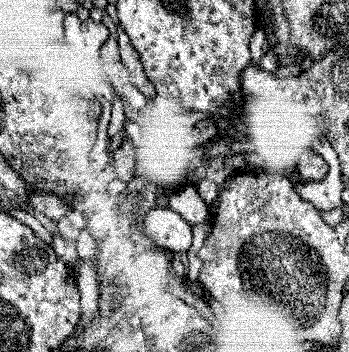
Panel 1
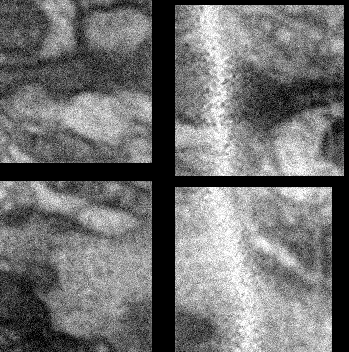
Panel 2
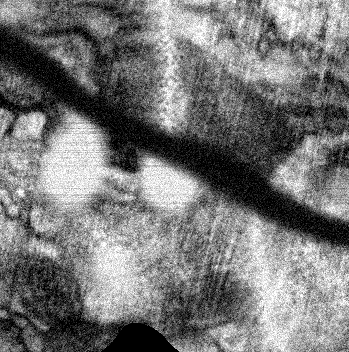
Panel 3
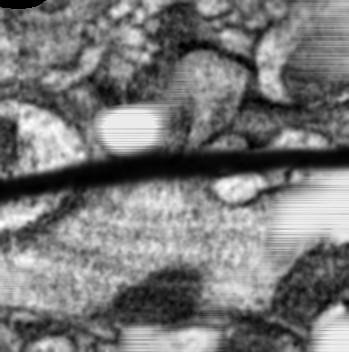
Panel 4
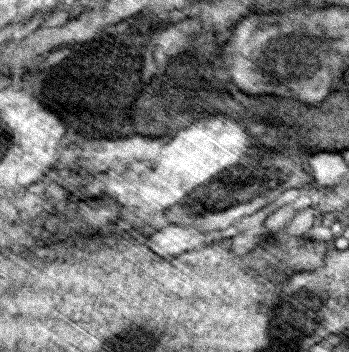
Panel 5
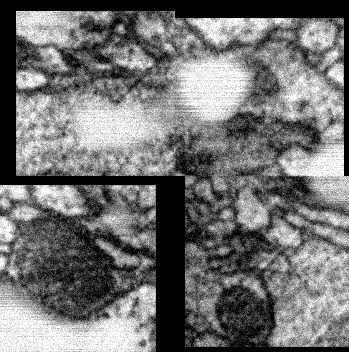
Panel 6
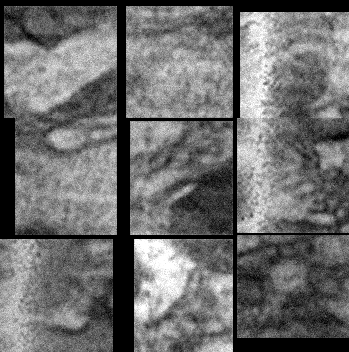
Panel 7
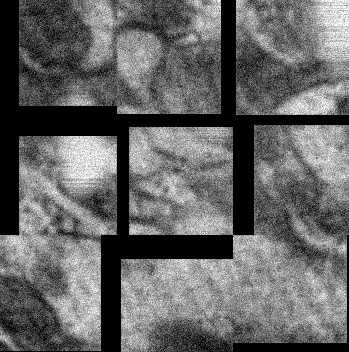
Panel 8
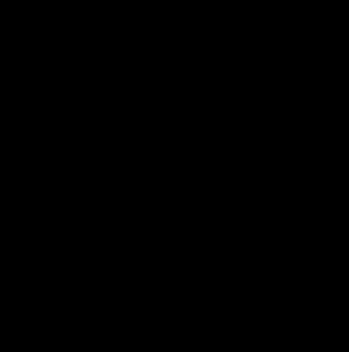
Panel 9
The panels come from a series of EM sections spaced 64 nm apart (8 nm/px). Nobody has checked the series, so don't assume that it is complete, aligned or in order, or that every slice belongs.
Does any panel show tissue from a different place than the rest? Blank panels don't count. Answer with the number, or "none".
1

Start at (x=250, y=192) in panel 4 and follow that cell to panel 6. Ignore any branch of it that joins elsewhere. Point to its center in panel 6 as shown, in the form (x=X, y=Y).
(x=29, y=80)

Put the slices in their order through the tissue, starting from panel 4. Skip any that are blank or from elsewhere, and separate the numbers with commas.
4, 8, 2, 3, 5, 7, 6

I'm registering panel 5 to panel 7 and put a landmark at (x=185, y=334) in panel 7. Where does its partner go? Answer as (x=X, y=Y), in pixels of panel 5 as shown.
(x=52, y=200)

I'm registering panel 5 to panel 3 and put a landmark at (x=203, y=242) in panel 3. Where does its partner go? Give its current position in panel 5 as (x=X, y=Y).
(x=160, y=289)

